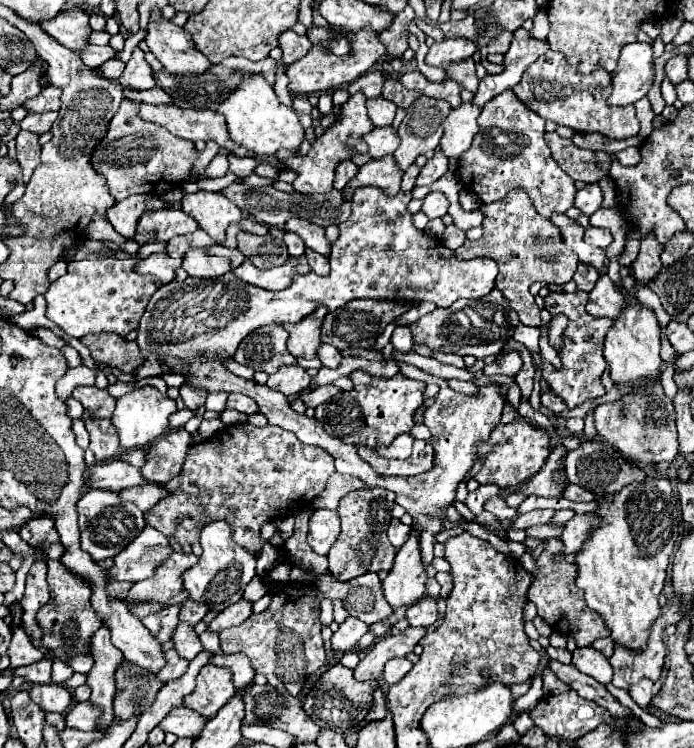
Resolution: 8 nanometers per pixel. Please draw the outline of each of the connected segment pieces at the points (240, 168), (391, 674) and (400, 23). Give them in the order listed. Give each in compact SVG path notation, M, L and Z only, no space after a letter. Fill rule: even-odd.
M228 154L228 158L230 158L230 172L236 174L238 178L250 176L254 172L254 168L258 166L258 160L254 160L254 158L236 158L232 154Z
M394 658L384 666L384 680L386 684L400 682L412 668L412 662L408 658Z
M406 6L400 14L394 16L392 24L380 32L380 42L388 48L388 58L402 58L404 50L408 48L408 22L414 20L412 6Z

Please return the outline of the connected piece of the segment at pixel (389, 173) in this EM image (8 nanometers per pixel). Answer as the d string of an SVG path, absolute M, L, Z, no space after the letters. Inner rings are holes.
M390 154L390 156L372 160L372 162L360 166L358 176L352 178L352 182L348 184L344 194L346 194L346 198L352 198L352 194L358 186L378 186L386 194L394 196L400 192L402 176L404 176L404 172L398 168L398 164L394 164L394 156Z

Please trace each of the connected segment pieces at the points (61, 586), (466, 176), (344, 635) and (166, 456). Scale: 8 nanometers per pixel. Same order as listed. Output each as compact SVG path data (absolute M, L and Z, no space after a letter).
M48 560L48 584L50 584L50 600L38 610L38 624L44 630L42 644L48 650L54 650L58 658L66 662L70 654L84 654L88 650L88 642L92 634L102 626L102 620L98 620L96 610L90 604L92 588L86 580L82 580L78 574L70 572L66 566L62 566L60 560Z
M512 90L486 102L478 116L480 132L458 160L458 174L464 188L472 190L484 204L504 198L514 188L524 188L536 210L546 218L552 212L566 212L572 208L578 190L574 180L564 170L558 170L558 164L544 142L544 122L546 120L532 112Z
M348 616L346 622L340 624L340 628L332 634L332 648L338 650L338 652L348 652L348 650L354 650L358 640L368 632L368 626L358 620L358 618L352 618Z
M184 428L162 434L162 438L148 446L146 462L140 468L144 480L150 484L166 484L176 478L182 472L182 464L190 446L192 436Z

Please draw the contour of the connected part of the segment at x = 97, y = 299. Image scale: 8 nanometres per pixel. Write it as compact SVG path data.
M84 258L68 262L68 270L44 294L48 302L46 316L66 334L84 338L86 334L114 332L126 338L138 328L144 308L152 294L162 286L152 276L142 276L134 268L140 258Z

